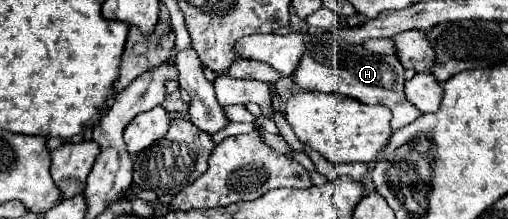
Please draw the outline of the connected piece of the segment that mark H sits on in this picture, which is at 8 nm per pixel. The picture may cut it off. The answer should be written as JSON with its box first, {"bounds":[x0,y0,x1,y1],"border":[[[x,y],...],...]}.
{"bounds":[293,32,421,130],"border":[[[333,32],[319,34],[319,40],[309,44],[295,74],[293,80],[305,88],[305,90],[317,90],[317,92],[337,92],[349,98],[355,98],[363,104],[383,104],[391,108],[393,112],[393,130],[403,128],[417,120],[421,114],[419,110],[405,100],[403,96],[403,66],[395,56],[381,56],[371,54],[363,46],[345,46],[337,40]]]}

